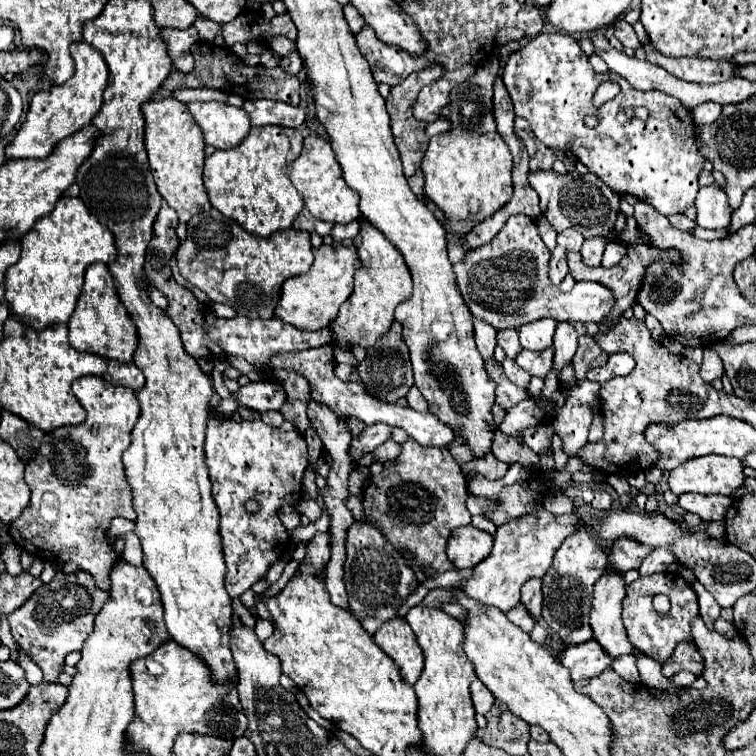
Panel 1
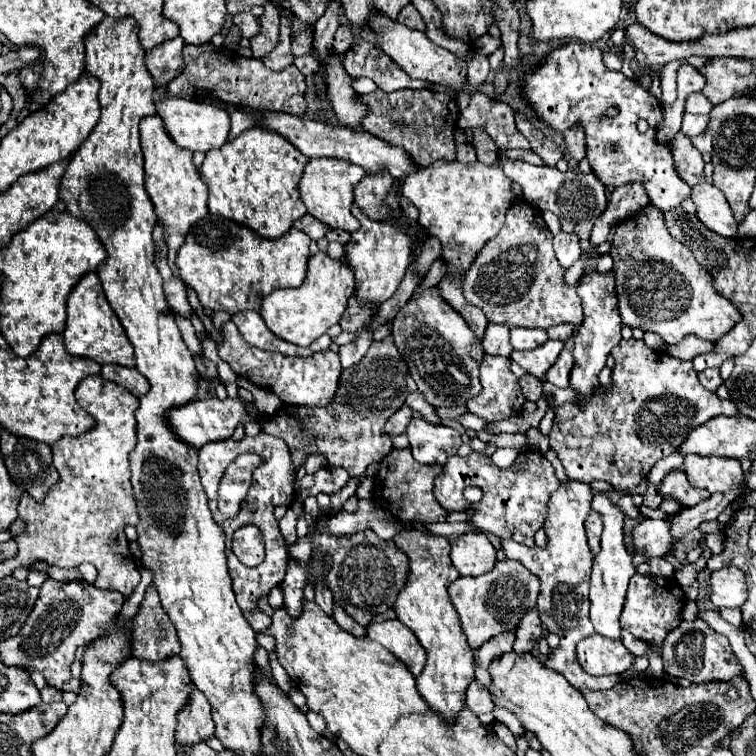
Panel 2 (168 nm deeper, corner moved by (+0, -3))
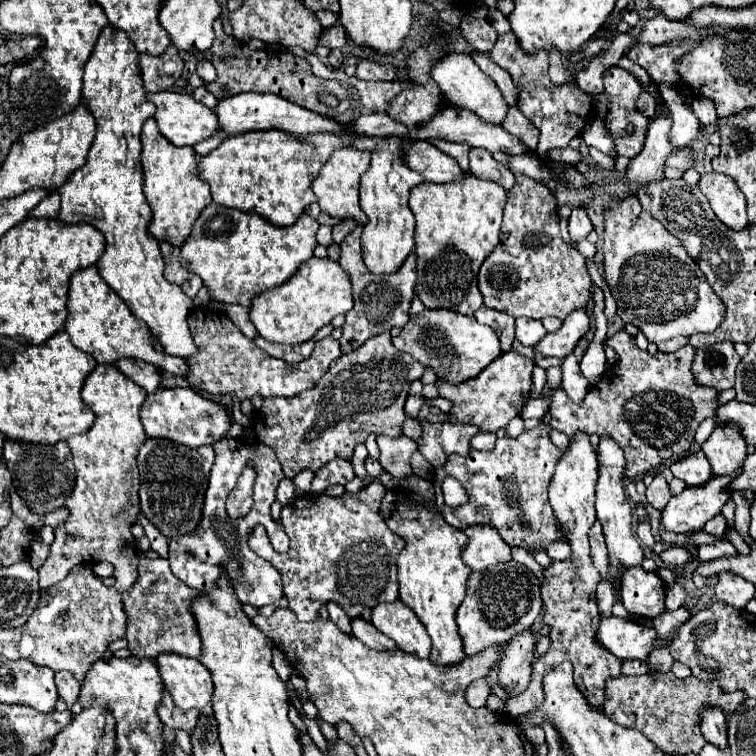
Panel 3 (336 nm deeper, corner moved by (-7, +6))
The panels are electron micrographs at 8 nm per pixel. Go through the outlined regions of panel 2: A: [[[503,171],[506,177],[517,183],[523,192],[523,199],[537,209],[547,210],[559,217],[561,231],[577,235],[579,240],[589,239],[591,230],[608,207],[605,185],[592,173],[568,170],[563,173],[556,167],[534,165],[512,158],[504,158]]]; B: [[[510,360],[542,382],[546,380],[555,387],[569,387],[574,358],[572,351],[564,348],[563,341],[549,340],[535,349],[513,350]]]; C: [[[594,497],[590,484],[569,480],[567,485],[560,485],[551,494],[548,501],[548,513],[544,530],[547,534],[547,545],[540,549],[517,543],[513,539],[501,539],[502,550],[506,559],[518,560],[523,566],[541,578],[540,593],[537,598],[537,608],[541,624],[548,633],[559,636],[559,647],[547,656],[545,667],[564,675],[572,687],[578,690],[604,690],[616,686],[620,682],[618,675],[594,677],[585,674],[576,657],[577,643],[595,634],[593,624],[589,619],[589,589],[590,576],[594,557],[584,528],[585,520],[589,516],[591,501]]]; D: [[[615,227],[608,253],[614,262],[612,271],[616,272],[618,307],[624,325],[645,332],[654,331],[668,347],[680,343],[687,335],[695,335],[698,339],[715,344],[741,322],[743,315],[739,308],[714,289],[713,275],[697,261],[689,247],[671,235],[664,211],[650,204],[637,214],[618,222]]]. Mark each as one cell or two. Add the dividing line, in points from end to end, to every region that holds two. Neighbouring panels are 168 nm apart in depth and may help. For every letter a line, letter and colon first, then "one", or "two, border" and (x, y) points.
A: one
B: two, border (564, 348), (546, 371), (546, 379)
C: one
D: one

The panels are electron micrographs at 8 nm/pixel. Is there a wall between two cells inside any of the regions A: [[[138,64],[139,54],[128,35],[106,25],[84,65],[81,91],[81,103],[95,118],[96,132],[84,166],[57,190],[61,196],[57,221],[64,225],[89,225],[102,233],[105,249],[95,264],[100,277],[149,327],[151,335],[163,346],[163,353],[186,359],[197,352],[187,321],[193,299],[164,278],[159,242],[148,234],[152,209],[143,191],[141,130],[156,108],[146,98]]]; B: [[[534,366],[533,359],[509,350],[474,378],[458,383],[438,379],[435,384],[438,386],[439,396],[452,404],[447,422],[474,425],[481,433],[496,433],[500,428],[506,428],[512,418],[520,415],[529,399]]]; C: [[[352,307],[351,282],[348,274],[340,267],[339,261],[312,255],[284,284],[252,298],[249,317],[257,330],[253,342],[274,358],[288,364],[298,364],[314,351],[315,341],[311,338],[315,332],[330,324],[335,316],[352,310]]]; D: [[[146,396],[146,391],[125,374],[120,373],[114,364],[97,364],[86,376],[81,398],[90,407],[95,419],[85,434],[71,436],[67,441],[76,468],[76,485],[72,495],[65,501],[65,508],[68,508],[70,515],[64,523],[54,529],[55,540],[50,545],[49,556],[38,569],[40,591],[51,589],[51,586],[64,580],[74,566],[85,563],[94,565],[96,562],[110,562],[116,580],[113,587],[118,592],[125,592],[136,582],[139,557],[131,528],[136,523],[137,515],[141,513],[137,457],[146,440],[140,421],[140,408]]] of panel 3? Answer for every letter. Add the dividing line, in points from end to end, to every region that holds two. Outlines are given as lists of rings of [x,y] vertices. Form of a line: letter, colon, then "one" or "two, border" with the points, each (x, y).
A: one
B: one
C: two, border (257, 335), (277, 344), (300, 344), (310, 339)
D: one

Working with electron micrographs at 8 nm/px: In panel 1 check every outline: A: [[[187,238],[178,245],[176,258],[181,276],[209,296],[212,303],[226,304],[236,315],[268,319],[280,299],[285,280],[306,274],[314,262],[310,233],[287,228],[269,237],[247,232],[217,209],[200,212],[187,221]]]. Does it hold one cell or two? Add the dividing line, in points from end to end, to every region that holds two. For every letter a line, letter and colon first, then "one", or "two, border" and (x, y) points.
A: one

